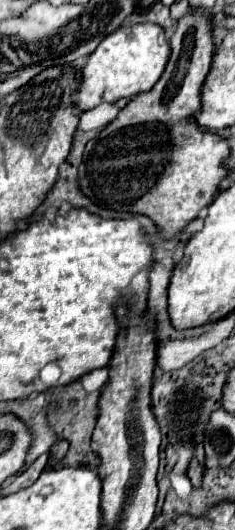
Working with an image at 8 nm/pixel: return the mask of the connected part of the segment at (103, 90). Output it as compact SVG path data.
M137 23L121 25L111 37L103 39L103 45L95 49L83 67L83 83L77 91L77 107L81 111L93 109L101 103L115 103L121 97L135 97L143 91L149 91L151 85L163 75L167 61L171 57L171 47L161 25L155 23Z

